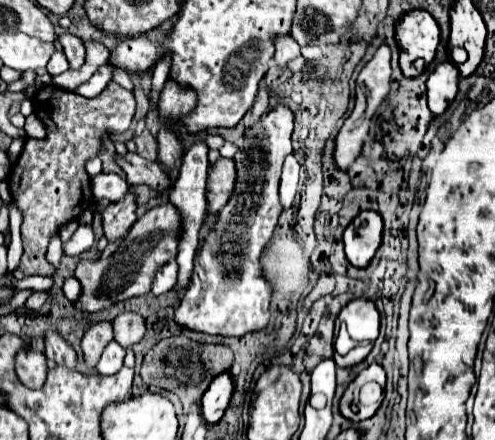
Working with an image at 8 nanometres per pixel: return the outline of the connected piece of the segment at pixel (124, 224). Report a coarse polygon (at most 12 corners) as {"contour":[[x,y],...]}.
{"contour":[[131,190],[97,210],[109,242],[121,240],[137,220]]}

